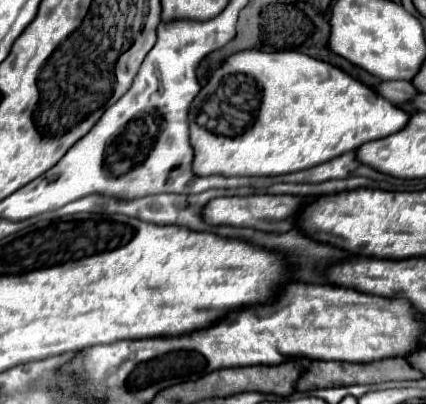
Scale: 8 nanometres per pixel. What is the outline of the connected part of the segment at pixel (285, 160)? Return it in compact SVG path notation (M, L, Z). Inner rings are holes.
M244 50L232 54L218 70L212 72L208 84L190 106L188 124L190 142L194 146L192 170L200 176L278 176L300 172L358 150L370 140L390 136L406 126L408 120L410 114L406 110L394 106L390 100L328 62L310 58L296 50Z

